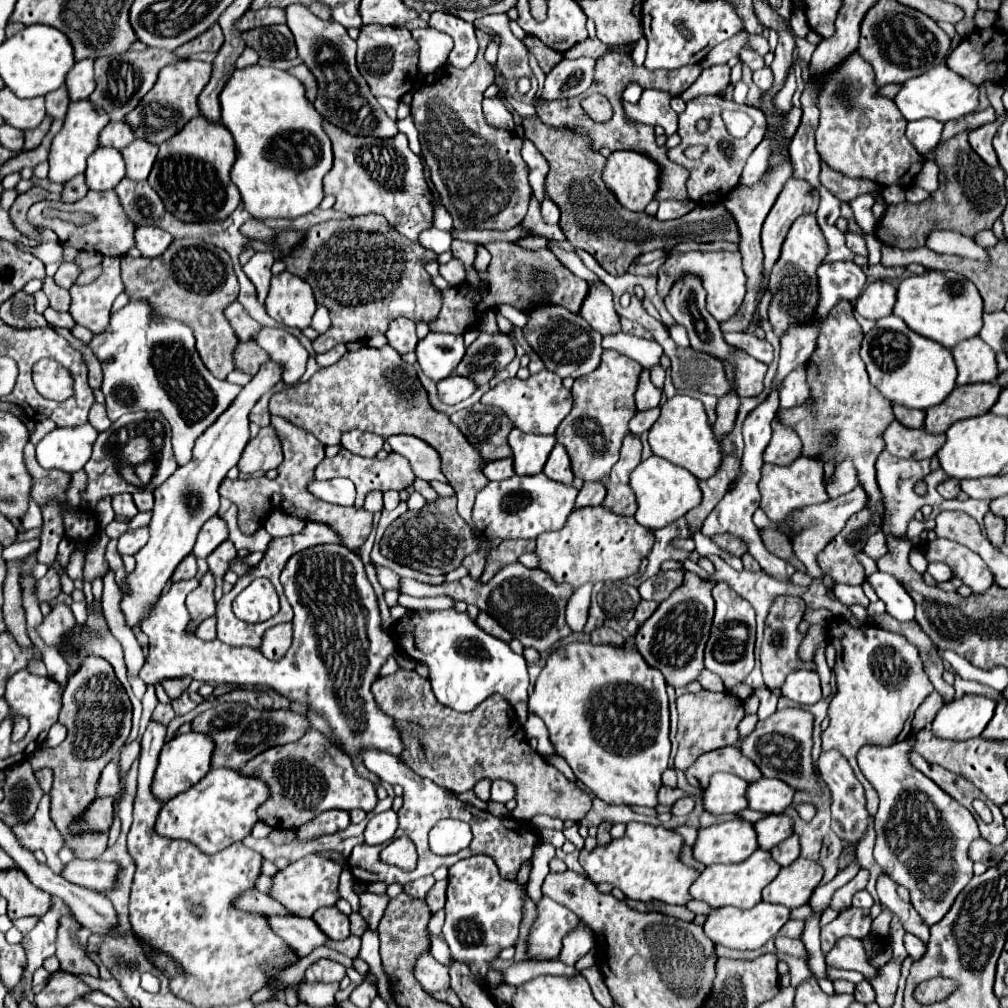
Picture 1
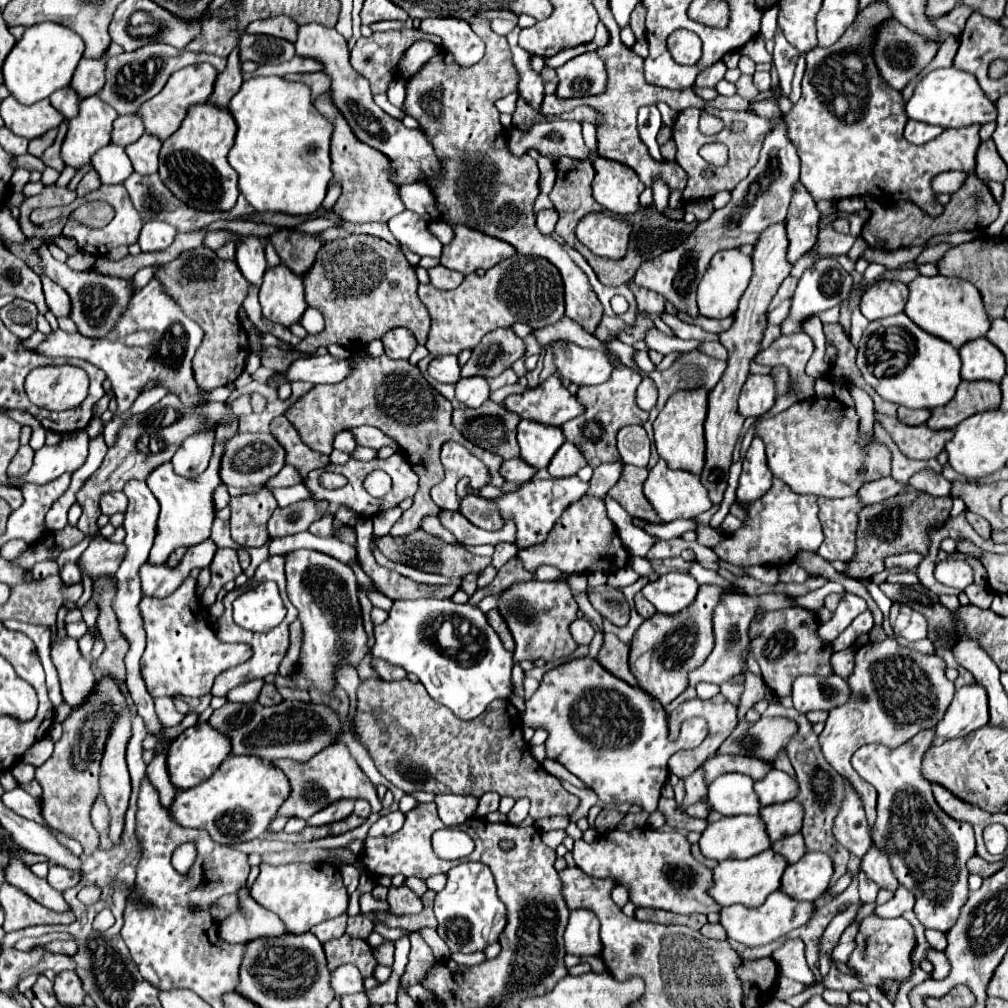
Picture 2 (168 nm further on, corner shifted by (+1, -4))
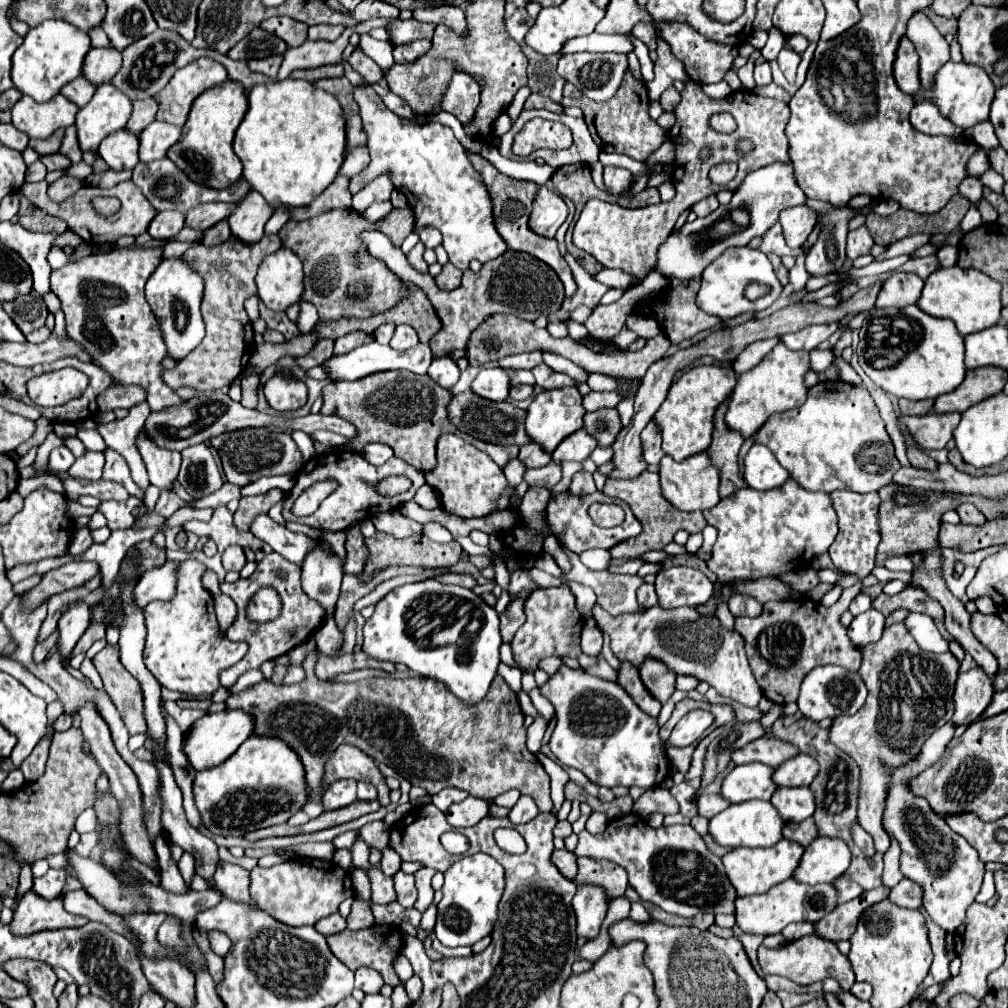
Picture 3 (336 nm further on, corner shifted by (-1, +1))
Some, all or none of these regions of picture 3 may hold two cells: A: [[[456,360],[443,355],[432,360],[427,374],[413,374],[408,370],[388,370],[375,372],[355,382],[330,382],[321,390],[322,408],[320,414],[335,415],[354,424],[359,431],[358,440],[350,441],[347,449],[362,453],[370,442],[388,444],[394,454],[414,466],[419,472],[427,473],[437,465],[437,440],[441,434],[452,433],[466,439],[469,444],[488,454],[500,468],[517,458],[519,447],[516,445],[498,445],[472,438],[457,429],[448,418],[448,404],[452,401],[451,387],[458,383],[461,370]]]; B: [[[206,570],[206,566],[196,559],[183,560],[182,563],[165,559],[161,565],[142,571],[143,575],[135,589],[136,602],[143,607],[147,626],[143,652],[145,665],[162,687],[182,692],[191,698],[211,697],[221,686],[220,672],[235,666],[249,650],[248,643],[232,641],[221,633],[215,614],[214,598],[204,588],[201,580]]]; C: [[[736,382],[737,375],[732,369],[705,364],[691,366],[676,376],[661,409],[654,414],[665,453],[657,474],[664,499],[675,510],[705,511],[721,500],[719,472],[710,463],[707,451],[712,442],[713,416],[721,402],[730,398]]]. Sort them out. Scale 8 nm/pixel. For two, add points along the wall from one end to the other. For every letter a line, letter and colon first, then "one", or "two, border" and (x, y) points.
A: two, border (427, 372), (436, 382), (448, 389)
B: two, border (181, 563), (178, 566), (175, 594), (168, 600), (150, 601), (143, 607)
C: two, border (706, 451), (695, 453), (681, 461), (676, 461), (669, 454), (665, 455)

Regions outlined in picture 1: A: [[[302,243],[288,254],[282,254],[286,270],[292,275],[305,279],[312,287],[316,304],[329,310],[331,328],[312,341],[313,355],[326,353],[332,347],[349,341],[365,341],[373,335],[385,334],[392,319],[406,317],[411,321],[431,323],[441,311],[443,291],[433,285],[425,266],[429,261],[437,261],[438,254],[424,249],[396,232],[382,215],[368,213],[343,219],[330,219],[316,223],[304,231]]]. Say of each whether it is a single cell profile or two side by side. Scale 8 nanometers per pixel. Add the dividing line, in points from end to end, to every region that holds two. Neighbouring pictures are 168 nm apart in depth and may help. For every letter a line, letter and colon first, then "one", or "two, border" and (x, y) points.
A: one

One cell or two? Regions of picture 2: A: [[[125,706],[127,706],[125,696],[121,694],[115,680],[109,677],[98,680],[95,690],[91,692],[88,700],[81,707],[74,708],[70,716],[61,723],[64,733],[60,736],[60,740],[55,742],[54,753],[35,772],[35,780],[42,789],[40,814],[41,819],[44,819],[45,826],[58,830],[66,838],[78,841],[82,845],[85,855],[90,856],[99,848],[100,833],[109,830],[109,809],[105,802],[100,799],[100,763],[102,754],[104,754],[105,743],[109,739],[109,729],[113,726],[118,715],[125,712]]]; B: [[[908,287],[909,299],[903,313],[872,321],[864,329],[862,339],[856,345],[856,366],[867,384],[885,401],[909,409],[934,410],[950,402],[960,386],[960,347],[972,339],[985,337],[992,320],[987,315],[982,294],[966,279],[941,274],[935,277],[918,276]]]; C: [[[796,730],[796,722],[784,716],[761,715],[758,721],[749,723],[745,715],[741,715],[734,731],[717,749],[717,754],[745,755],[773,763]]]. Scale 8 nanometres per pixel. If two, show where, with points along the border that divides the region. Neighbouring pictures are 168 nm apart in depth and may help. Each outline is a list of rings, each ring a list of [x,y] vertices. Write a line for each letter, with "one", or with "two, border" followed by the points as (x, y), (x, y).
A: two, border (99, 799), (92, 805), (89, 818), (92, 825), (100, 832)
B: two, border (903, 312), (921, 328), (946, 340), (959, 349)
C: one

